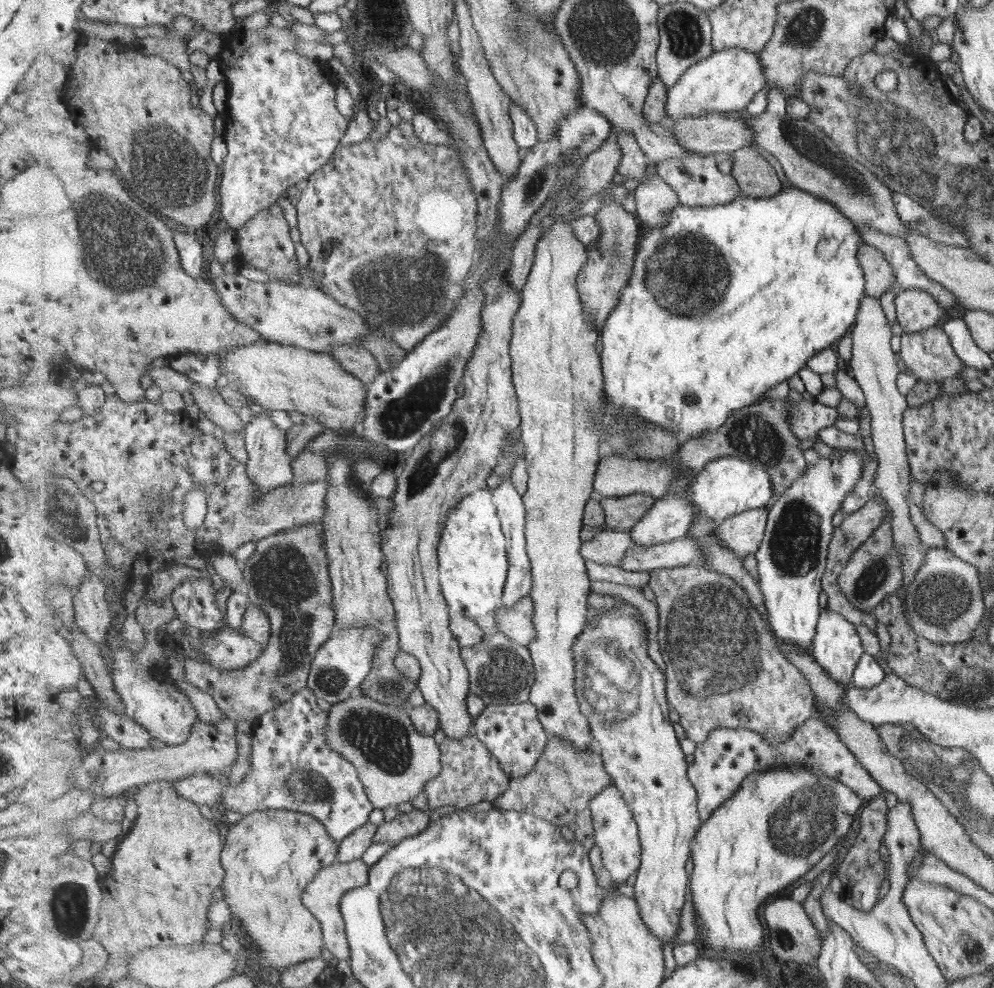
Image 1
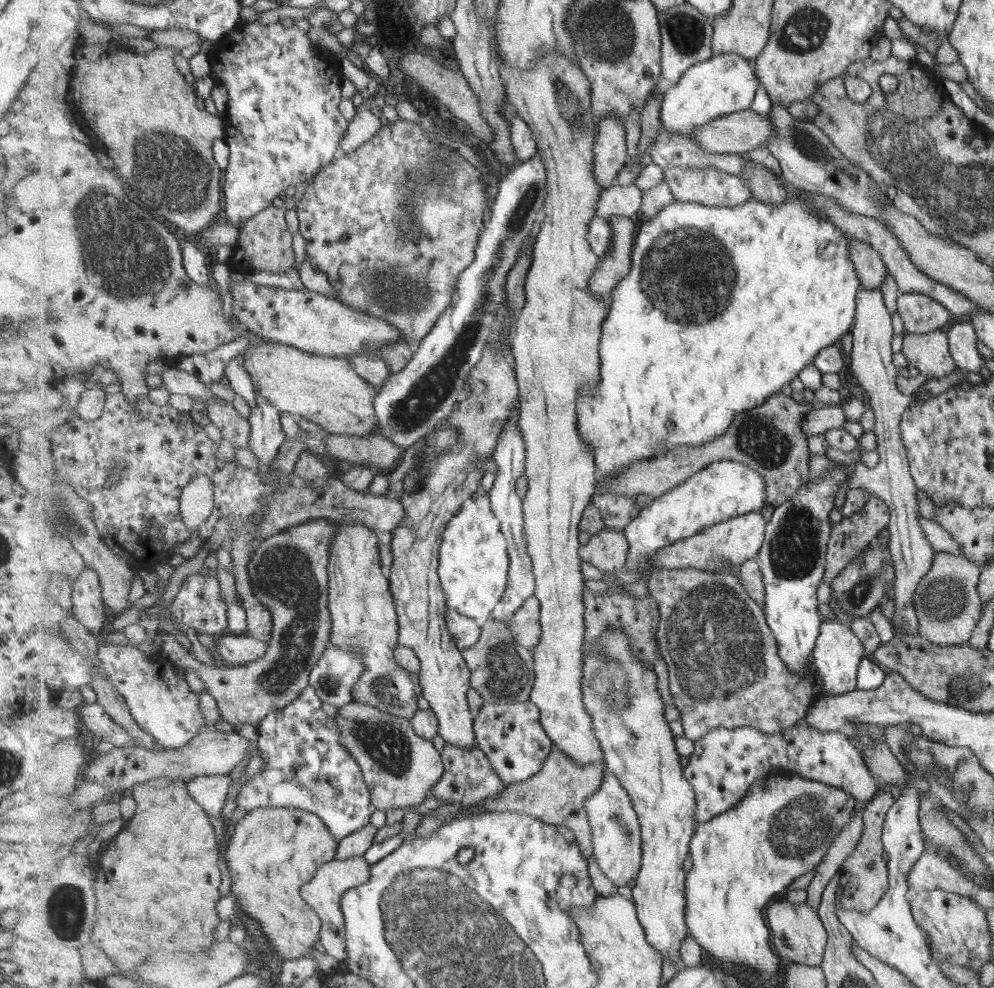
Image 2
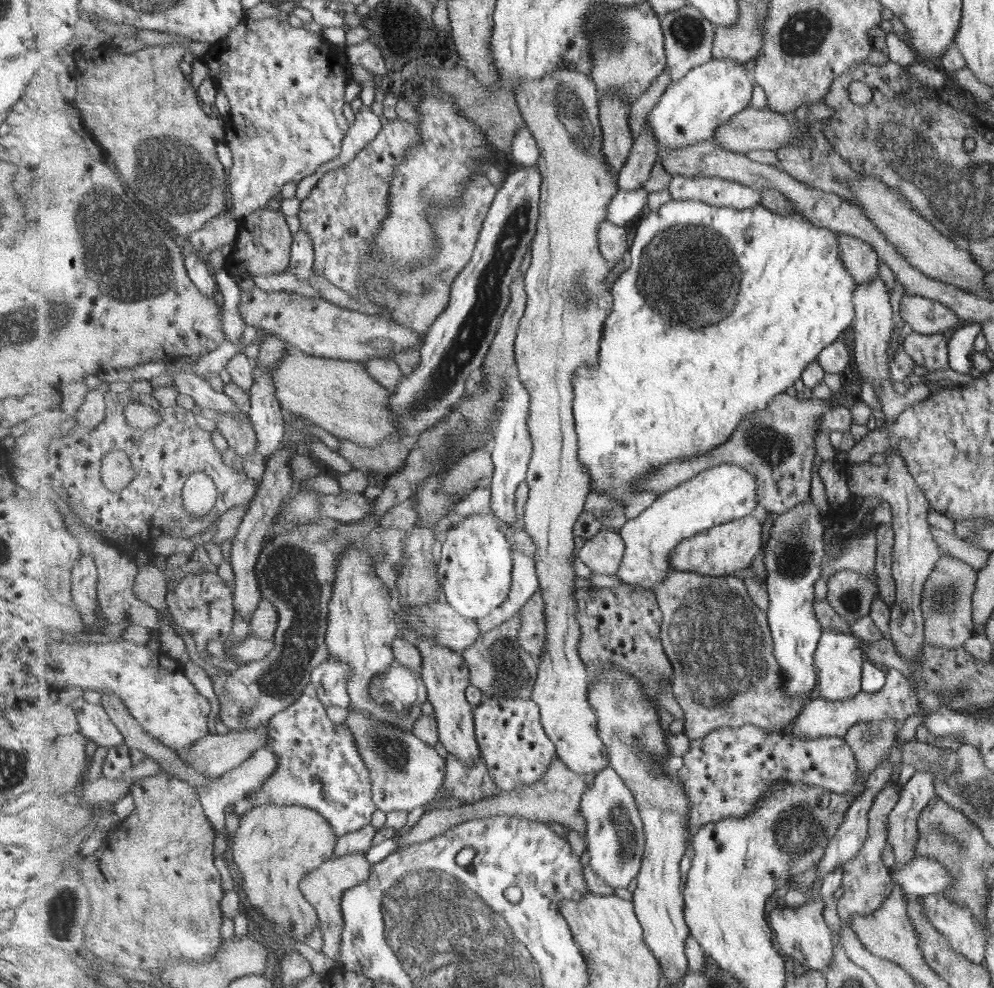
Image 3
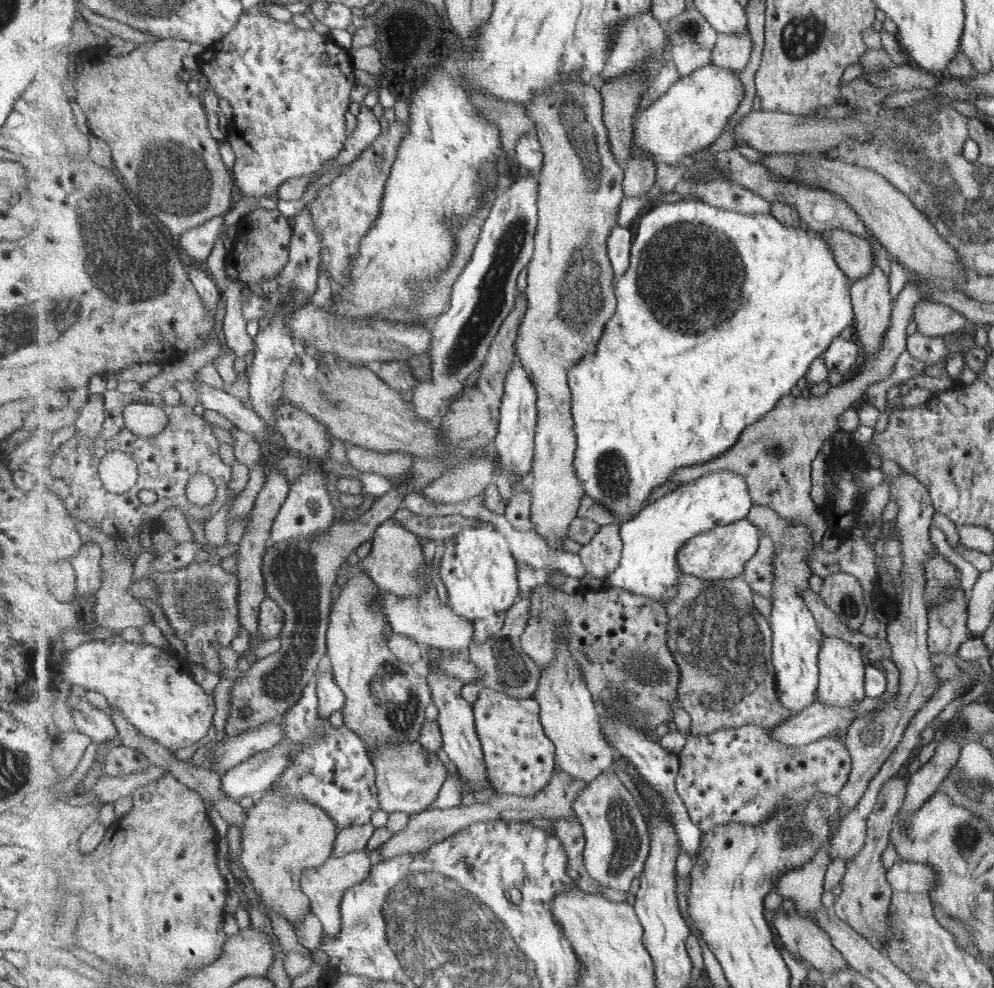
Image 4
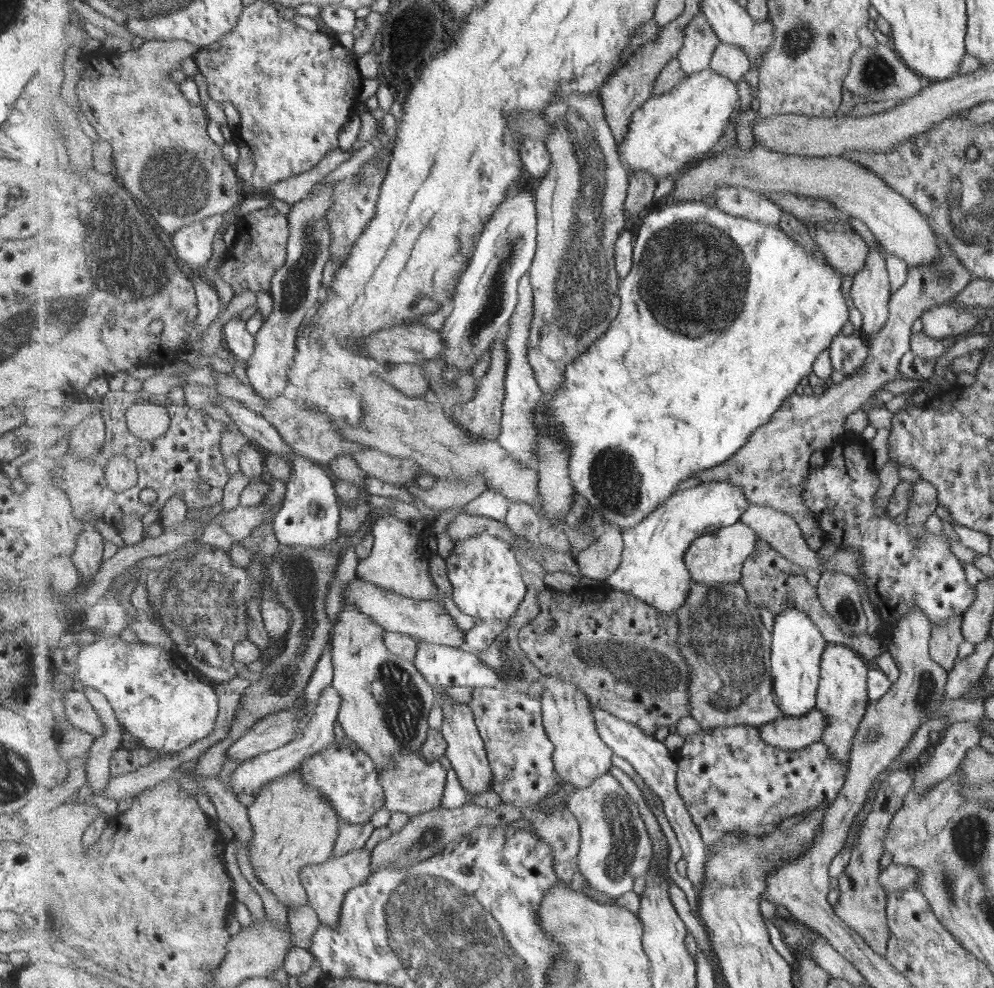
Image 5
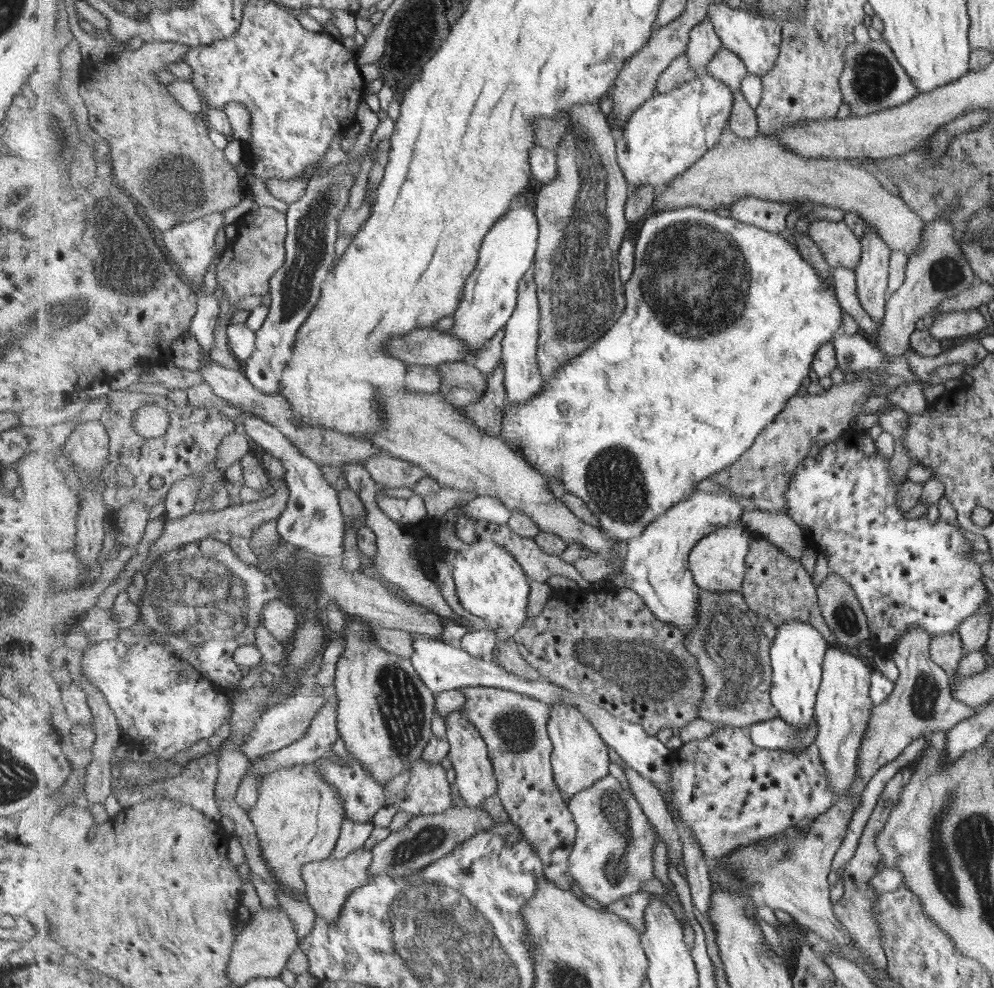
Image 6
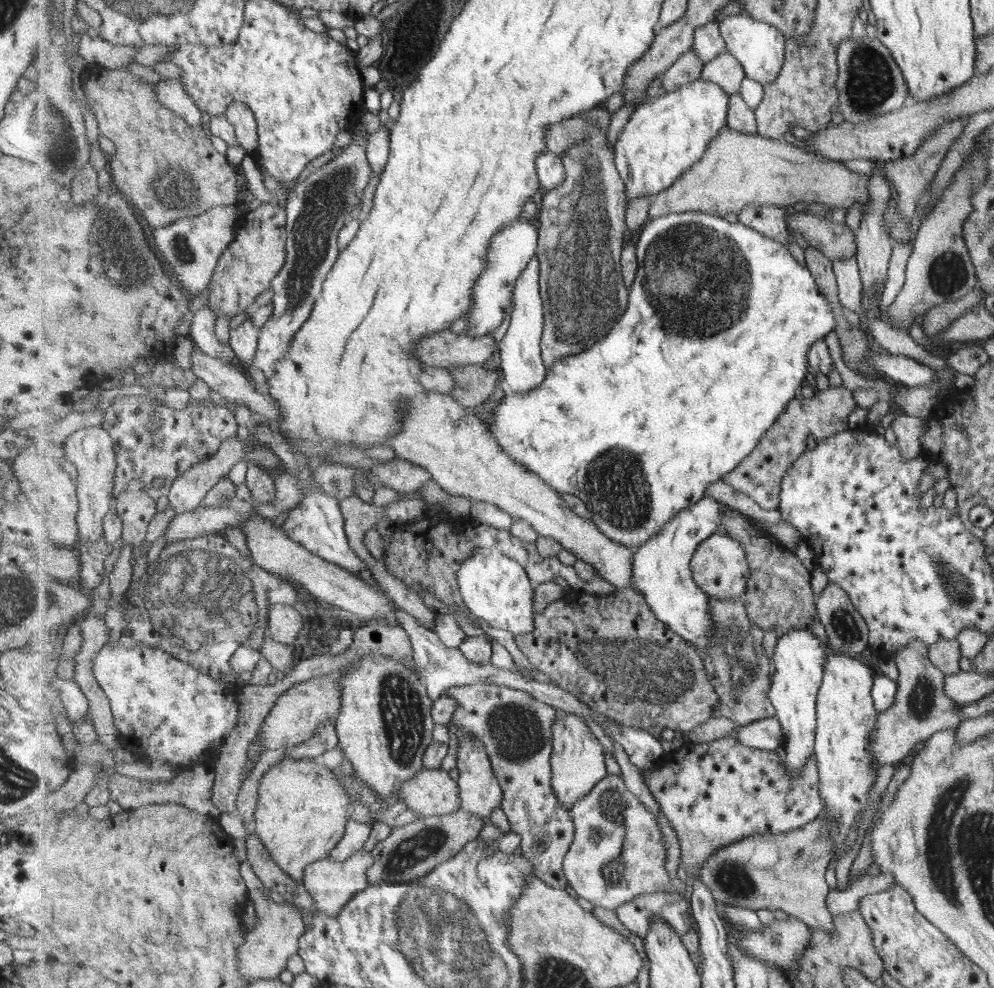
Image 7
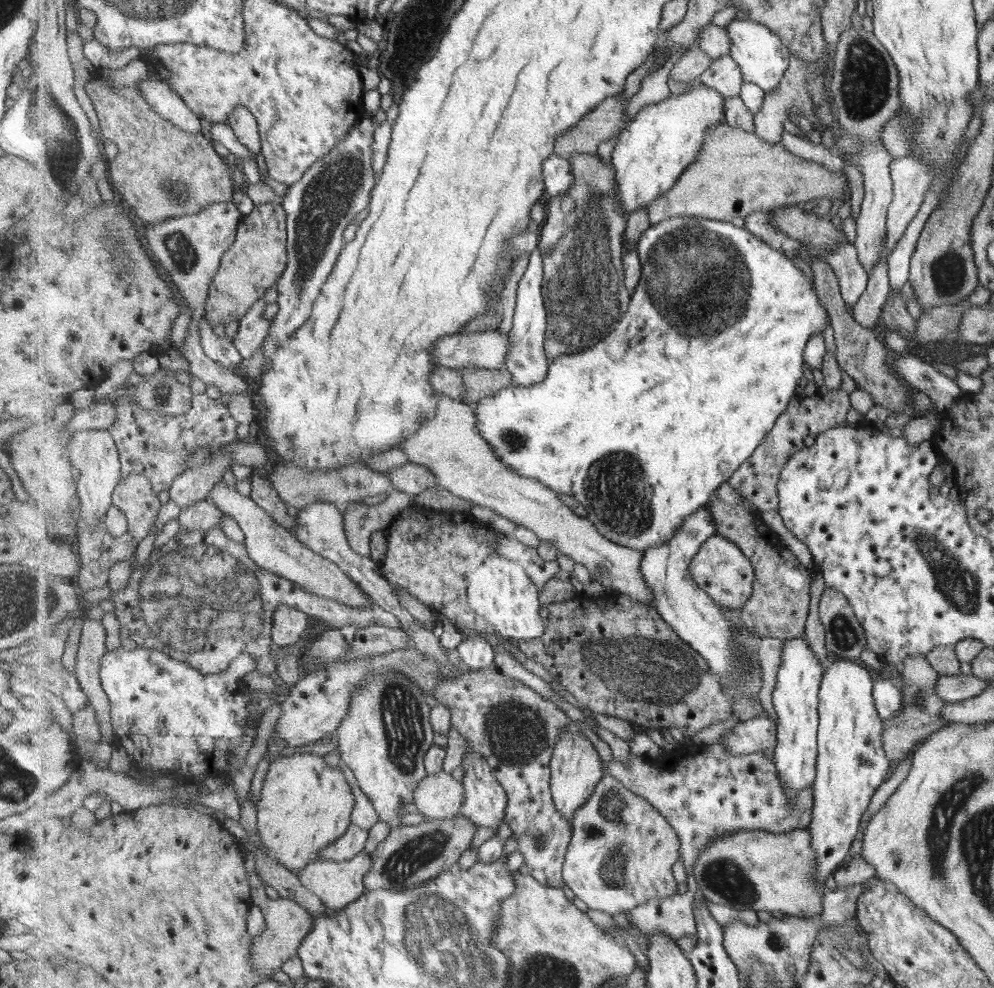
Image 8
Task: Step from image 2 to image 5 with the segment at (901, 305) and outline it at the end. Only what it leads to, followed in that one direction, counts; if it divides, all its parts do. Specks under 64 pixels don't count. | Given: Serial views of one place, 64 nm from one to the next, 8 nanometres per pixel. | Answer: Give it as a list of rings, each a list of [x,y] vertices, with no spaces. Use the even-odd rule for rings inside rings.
[[[943,303],[928,308],[920,318],[921,332],[931,338],[956,336],[961,332],[973,330],[973,326],[977,326],[978,320],[974,314]]]

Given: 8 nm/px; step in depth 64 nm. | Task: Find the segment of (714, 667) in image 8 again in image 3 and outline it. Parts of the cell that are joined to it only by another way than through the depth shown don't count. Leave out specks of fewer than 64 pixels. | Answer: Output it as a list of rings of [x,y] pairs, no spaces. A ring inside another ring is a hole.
[[[720,465],[701,471],[695,478],[658,496],[621,529],[626,551],[616,576],[625,584],[638,586],[635,590],[653,592],[672,571],[670,554],[681,541],[755,514],[760,505],[757,487],[758,482],[751,472],[735,465]]]

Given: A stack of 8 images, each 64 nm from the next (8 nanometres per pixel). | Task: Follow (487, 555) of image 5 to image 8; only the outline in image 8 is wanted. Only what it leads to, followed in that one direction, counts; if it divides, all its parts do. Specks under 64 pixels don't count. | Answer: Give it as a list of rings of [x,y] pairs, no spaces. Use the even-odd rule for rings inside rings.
[[[503,555],[489,558],[478,568],[468,572],[470,604],[479,616],[485,616],[497,628],[509,630],[511,638],[530,640],[543,636],[546,624],[541,614],[540,590],[525,567]]]

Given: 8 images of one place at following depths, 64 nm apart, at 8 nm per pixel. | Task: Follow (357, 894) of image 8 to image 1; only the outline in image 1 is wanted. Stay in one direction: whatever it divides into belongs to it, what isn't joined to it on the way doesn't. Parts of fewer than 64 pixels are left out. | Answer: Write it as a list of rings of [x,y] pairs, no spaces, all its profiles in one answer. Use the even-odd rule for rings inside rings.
[[[362,858],[348,863],[335,862],[321,870],[312,885],[309,885],[308,889],[305,890],[305,906],[320,920],[325,936],[325,946],[338,960],[349,961],[351,958],[349,940],[346,934],[346,923],[342,915],[343,898],[351,890],[366,886],[369,880],[370,866]]]

